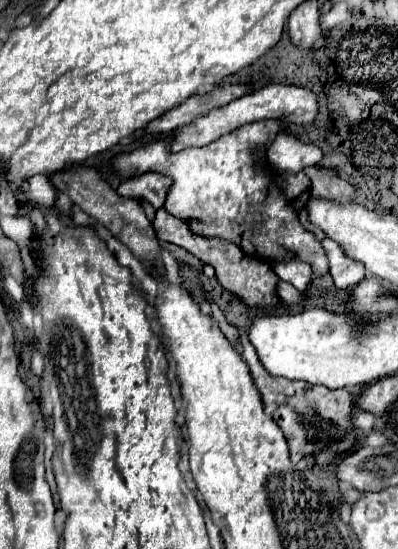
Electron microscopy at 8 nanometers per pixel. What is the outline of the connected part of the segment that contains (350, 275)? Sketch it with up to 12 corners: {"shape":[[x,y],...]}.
{"shape":[[325,238],[331,276],[337,288],[351,288],[365,266],[351,260],[335,240]]}

